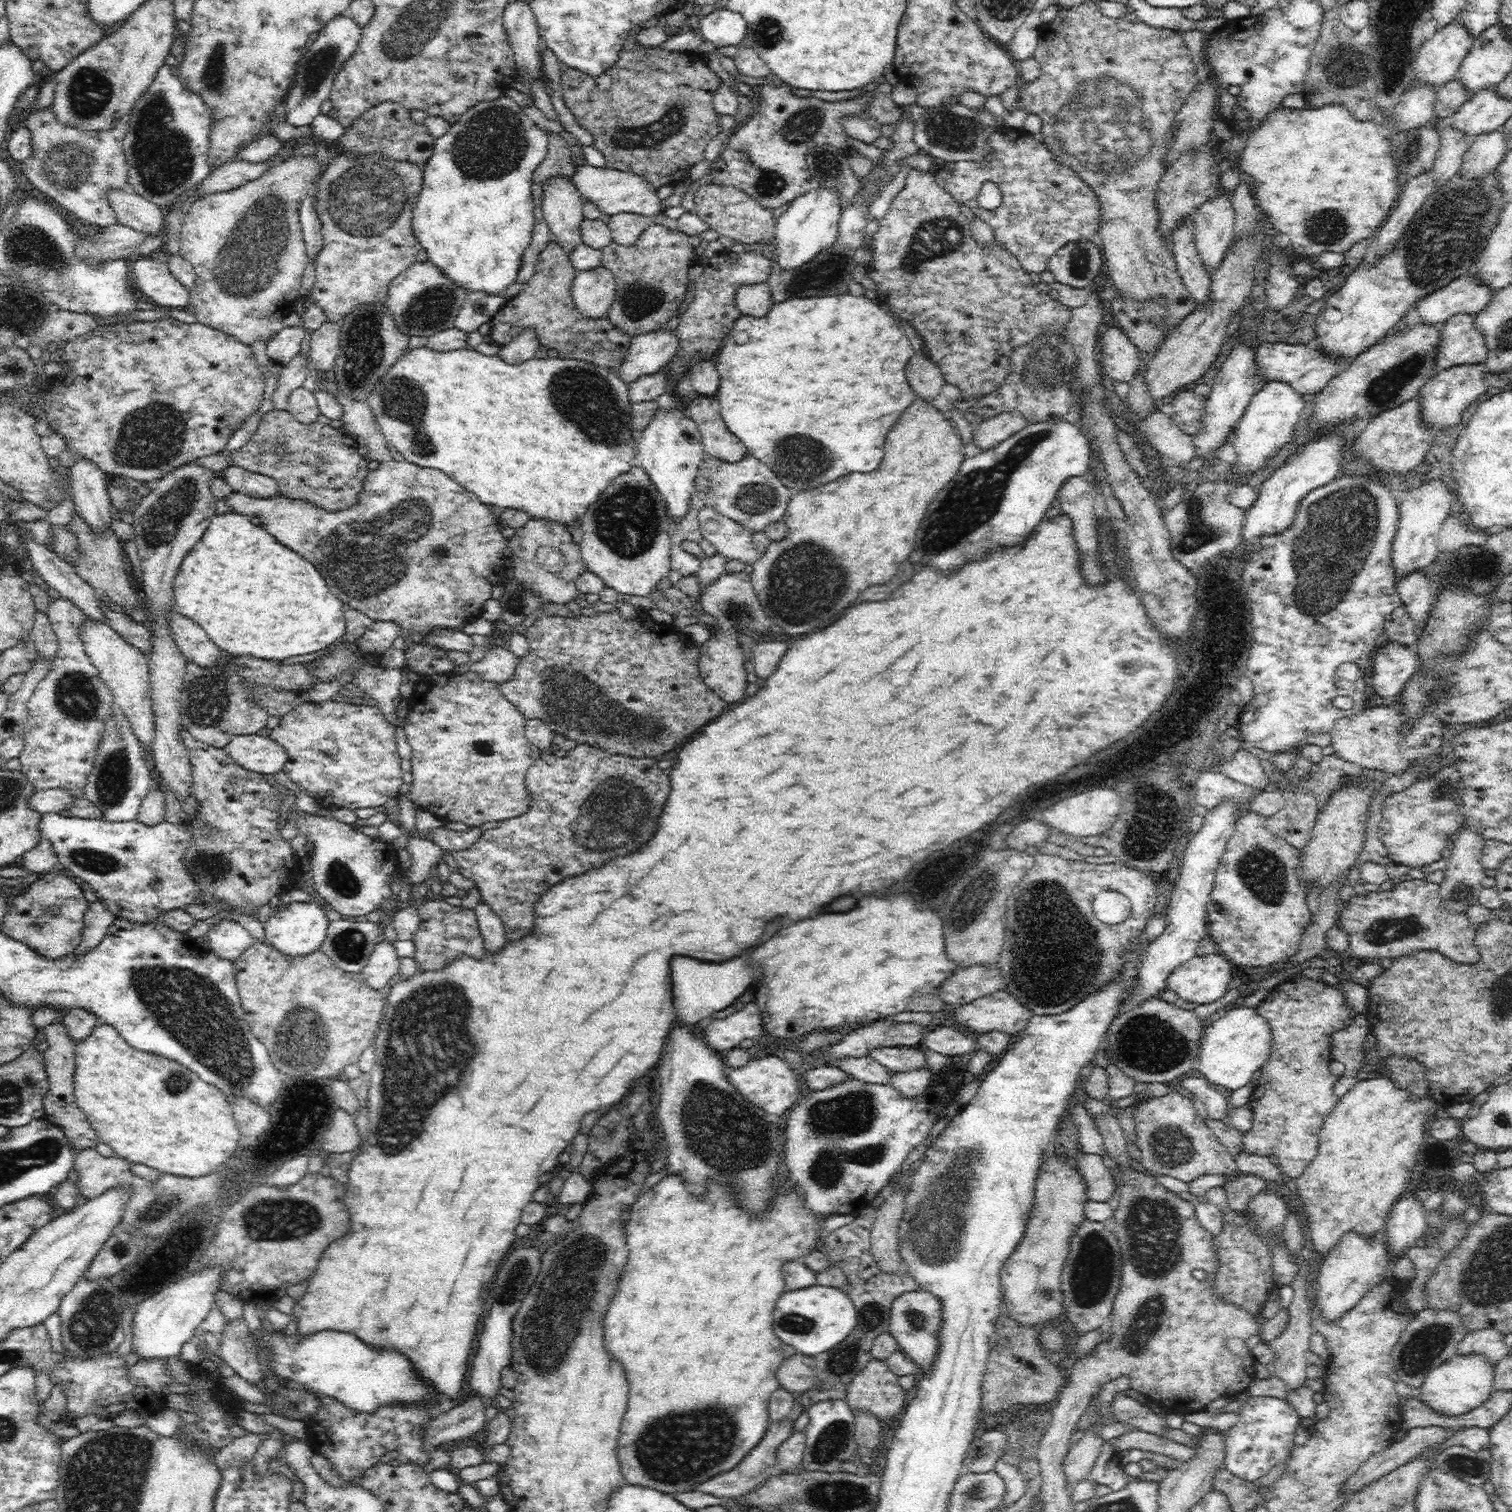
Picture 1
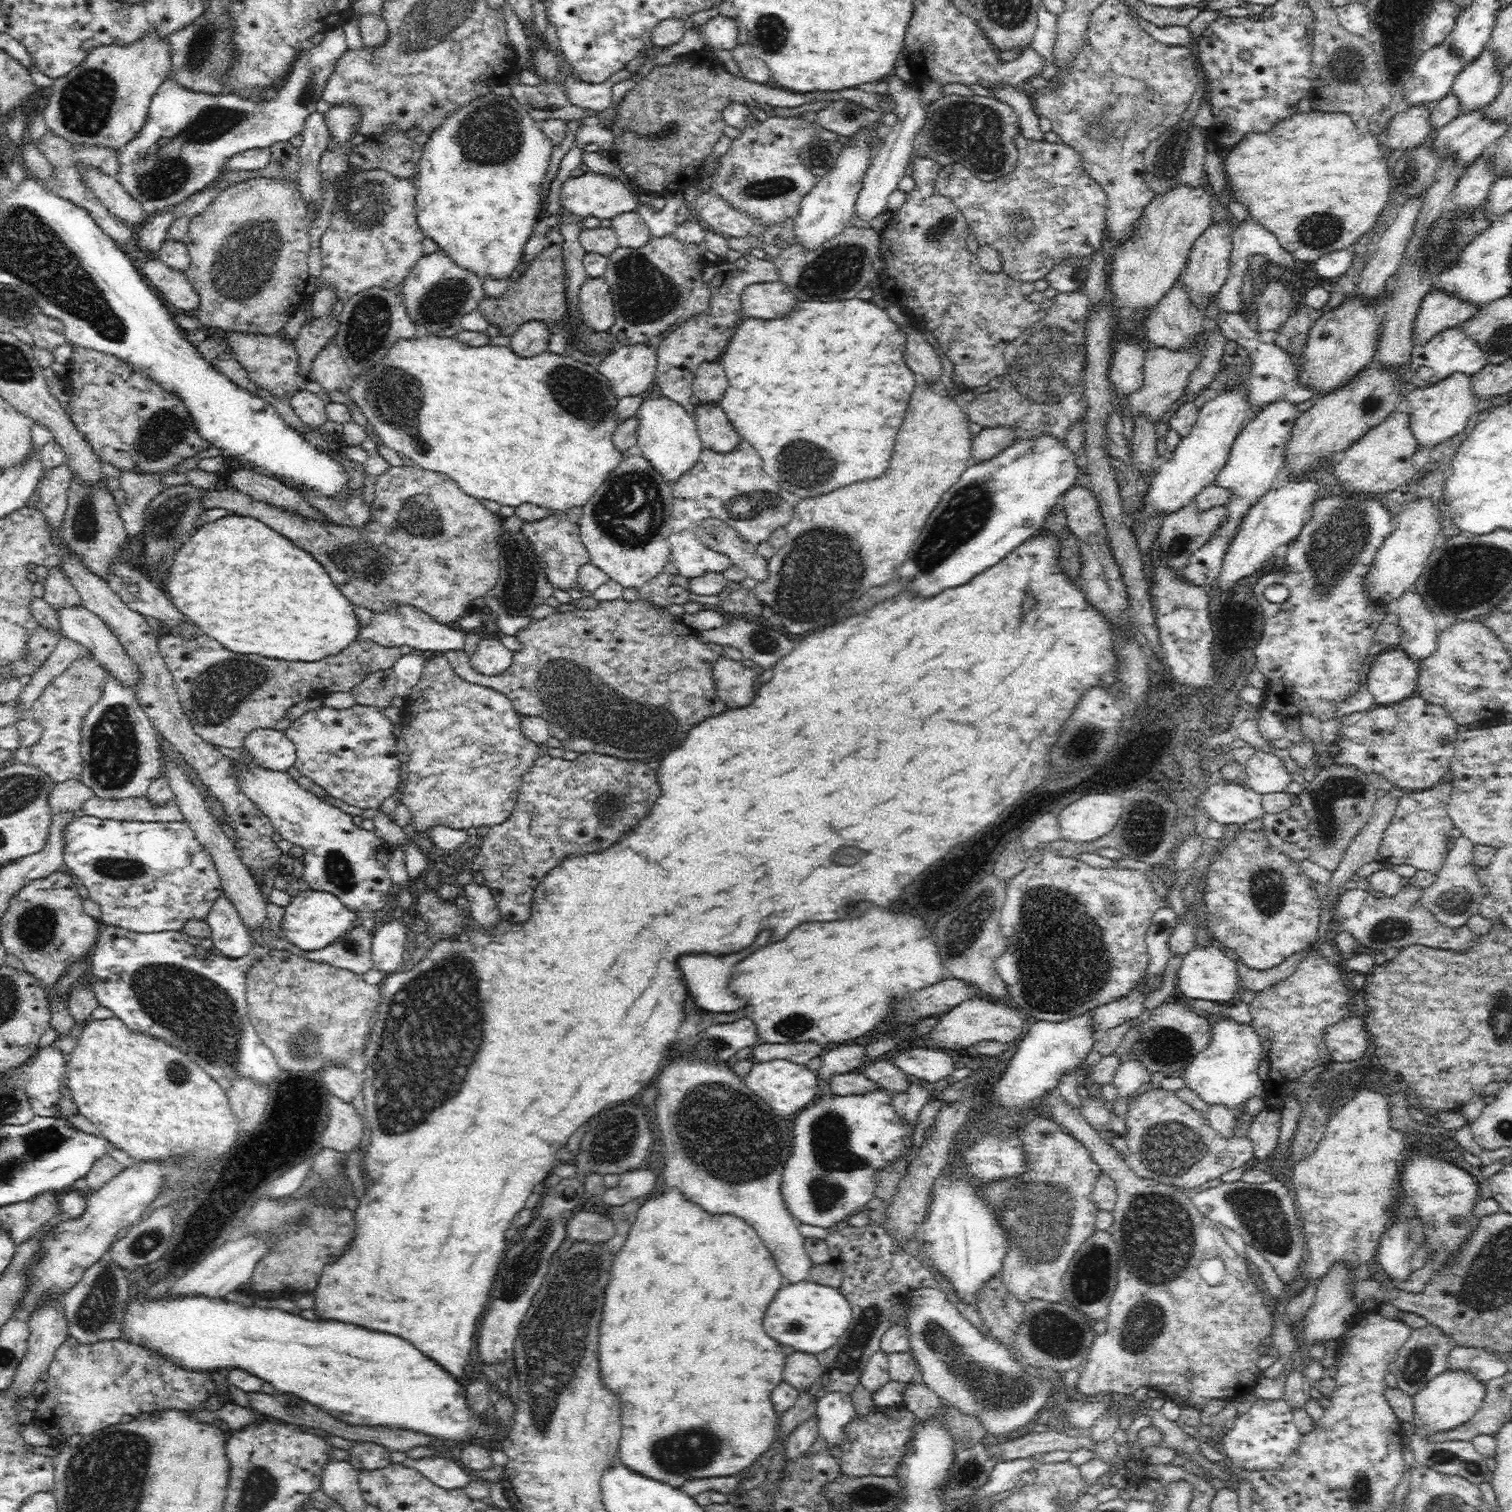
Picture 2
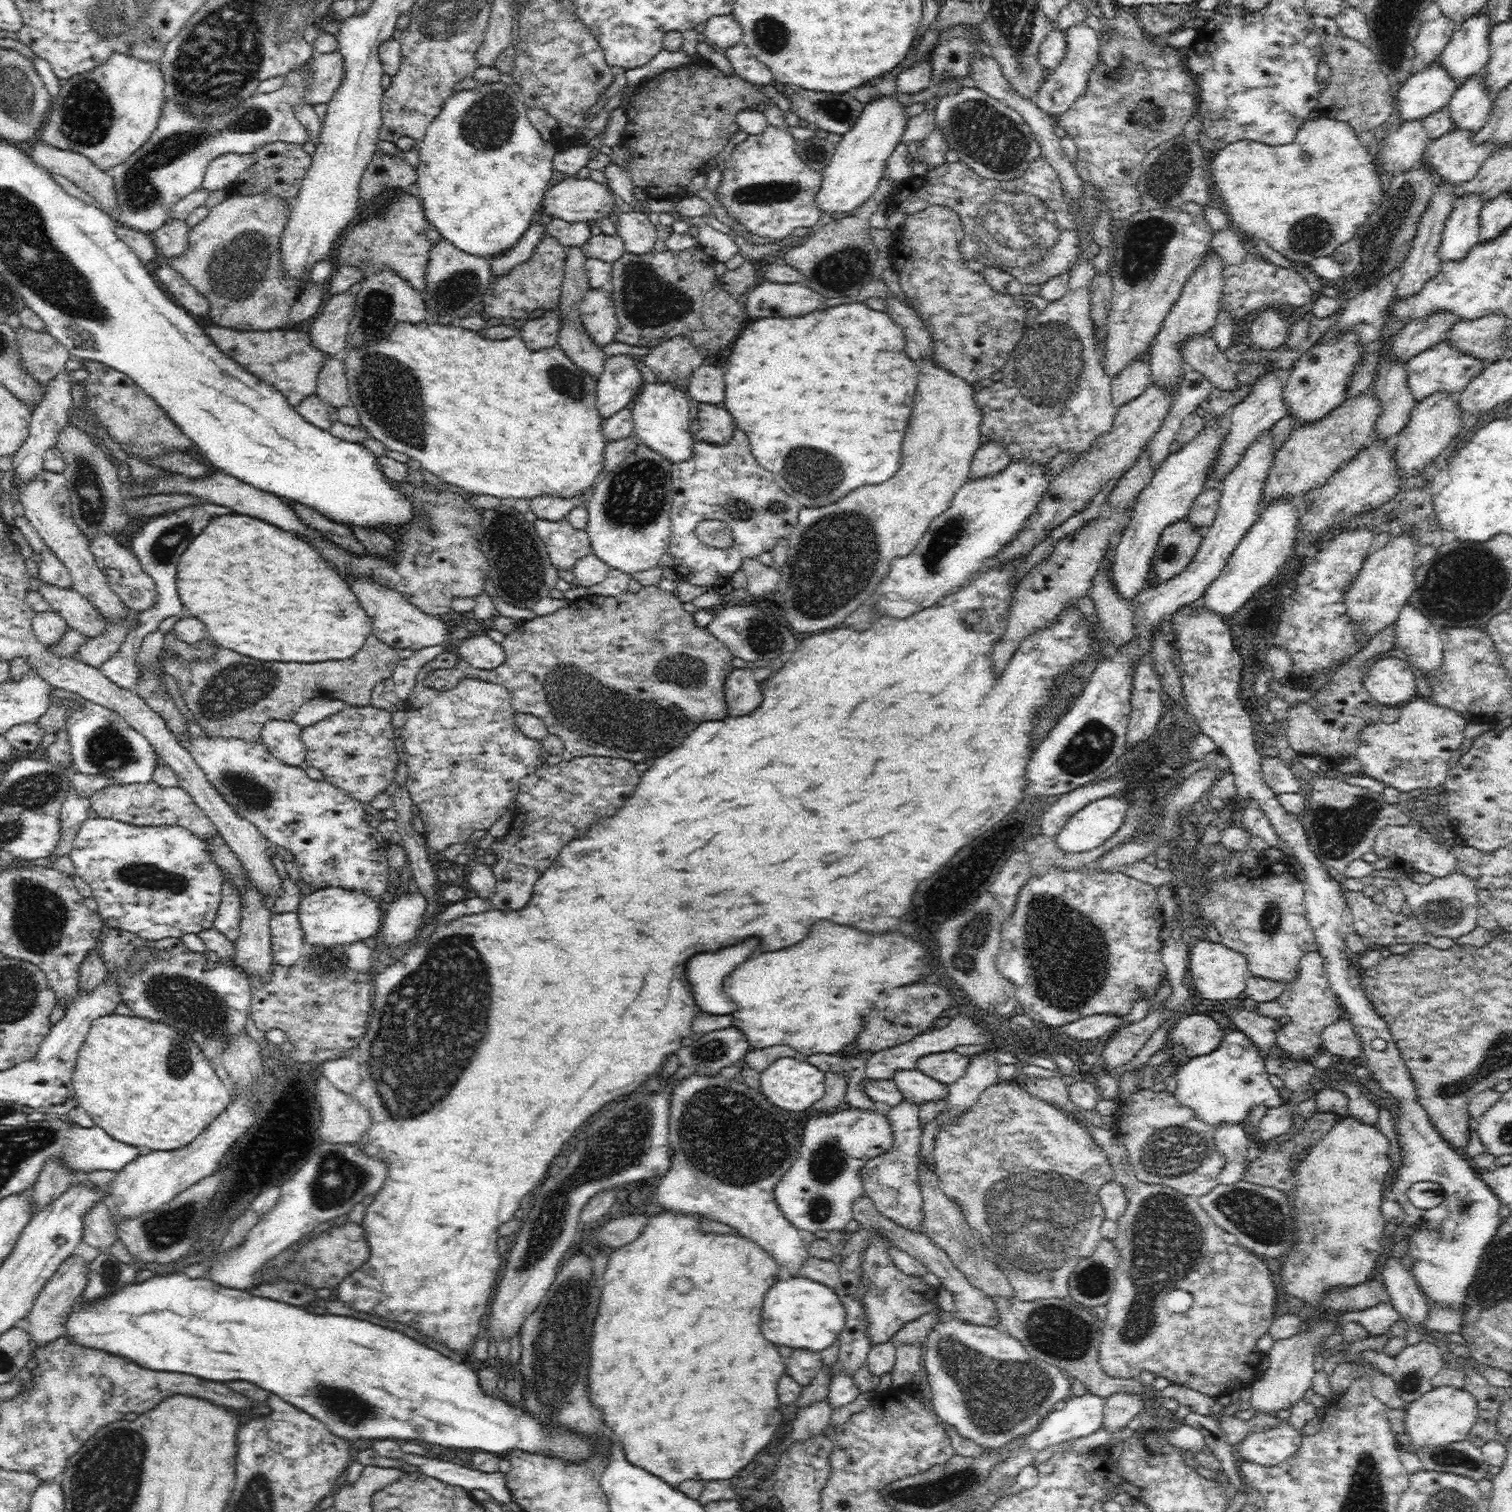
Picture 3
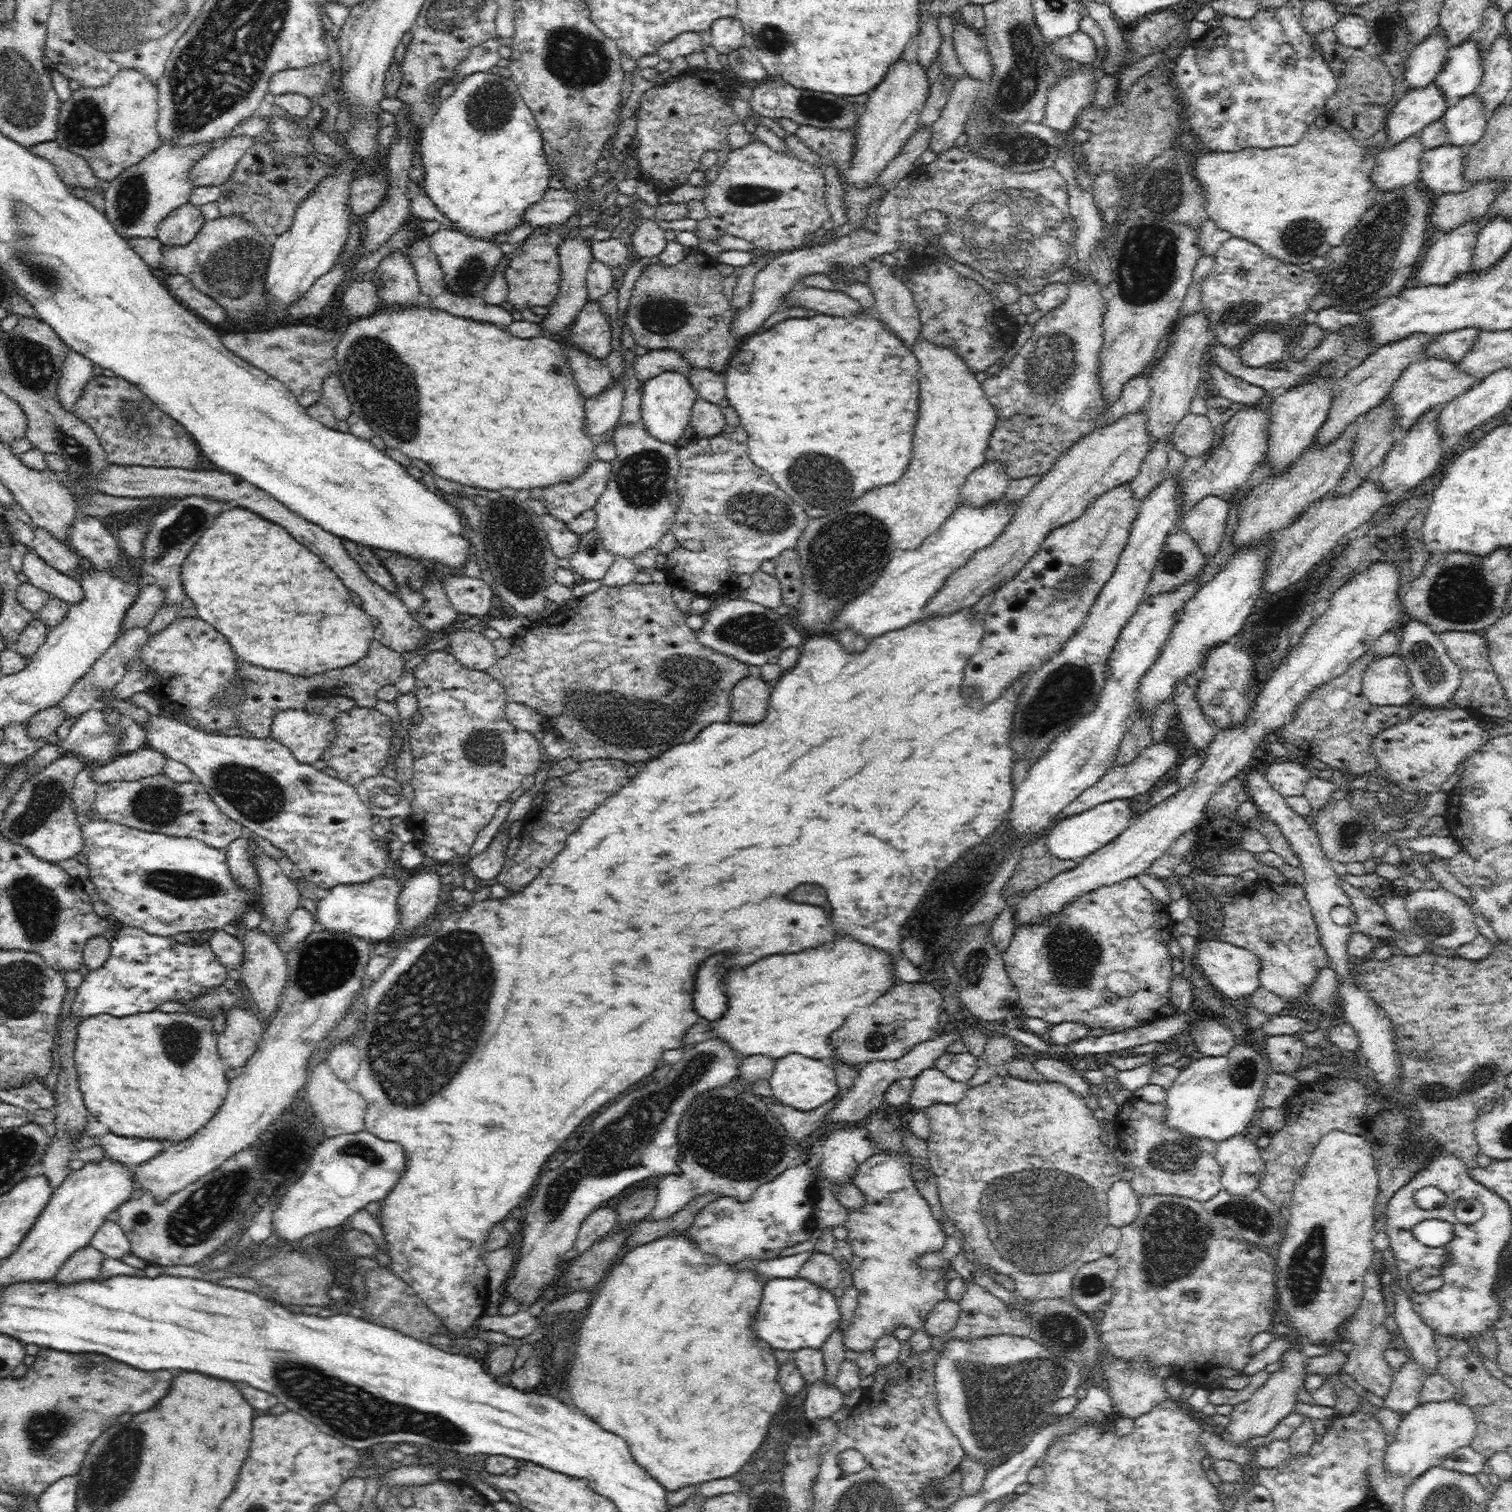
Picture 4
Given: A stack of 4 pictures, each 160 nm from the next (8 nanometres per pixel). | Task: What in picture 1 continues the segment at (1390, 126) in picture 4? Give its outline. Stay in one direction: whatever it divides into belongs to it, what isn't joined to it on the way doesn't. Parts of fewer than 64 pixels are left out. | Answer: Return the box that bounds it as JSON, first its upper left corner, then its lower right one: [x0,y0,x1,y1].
[1413,19,1474,88]

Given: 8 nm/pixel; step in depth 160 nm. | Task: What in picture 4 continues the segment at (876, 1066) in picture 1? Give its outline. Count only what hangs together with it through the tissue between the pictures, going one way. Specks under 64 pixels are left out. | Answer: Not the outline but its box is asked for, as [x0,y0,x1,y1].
[908,1067,968,1110]

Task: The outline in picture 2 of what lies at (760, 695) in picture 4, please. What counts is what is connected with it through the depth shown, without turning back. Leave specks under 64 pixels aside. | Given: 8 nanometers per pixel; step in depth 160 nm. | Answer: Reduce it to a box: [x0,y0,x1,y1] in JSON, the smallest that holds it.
[712,656,758,709]

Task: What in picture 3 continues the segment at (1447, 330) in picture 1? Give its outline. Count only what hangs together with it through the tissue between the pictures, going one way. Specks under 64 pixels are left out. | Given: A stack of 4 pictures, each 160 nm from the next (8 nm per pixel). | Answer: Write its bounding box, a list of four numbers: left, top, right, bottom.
[1406,339,1485,402]

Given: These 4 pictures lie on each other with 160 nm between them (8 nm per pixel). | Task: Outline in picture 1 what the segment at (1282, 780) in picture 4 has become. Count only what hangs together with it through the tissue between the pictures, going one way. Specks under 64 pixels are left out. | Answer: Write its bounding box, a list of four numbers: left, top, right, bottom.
[1216,748,1271,791]

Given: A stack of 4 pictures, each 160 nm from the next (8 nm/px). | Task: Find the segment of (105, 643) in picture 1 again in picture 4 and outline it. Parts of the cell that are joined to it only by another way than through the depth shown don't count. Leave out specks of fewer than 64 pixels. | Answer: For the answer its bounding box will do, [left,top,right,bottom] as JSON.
[21,549,84,606]

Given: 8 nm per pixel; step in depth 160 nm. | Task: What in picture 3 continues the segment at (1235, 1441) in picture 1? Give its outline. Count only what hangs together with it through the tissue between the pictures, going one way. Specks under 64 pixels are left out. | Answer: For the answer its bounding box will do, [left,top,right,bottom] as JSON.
[1235,1420,1303,1466]

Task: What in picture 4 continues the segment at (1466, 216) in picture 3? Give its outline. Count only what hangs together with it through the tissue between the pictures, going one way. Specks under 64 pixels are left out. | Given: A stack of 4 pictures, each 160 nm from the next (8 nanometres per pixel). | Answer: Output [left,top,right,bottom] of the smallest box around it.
[1412,221,1479,286]

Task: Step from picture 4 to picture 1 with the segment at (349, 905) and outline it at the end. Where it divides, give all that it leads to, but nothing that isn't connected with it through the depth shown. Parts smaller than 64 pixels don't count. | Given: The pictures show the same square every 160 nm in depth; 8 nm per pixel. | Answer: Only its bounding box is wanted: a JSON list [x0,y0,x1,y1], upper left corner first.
[263,902,328,957]

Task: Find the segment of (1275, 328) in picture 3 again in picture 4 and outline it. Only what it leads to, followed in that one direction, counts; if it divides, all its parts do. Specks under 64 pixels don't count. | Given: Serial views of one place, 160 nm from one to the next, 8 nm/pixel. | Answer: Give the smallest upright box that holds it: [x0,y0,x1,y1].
[1236,329,1288,367]

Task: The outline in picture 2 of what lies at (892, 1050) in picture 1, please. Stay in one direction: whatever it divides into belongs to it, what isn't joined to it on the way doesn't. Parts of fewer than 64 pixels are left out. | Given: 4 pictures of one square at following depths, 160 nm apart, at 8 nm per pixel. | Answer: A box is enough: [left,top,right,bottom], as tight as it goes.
[888,1047,955,1083]

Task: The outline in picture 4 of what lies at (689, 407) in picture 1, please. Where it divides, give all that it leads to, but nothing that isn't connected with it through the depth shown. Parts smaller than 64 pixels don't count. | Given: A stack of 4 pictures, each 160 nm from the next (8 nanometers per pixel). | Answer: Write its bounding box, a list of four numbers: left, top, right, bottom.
[690,397,726,437]

